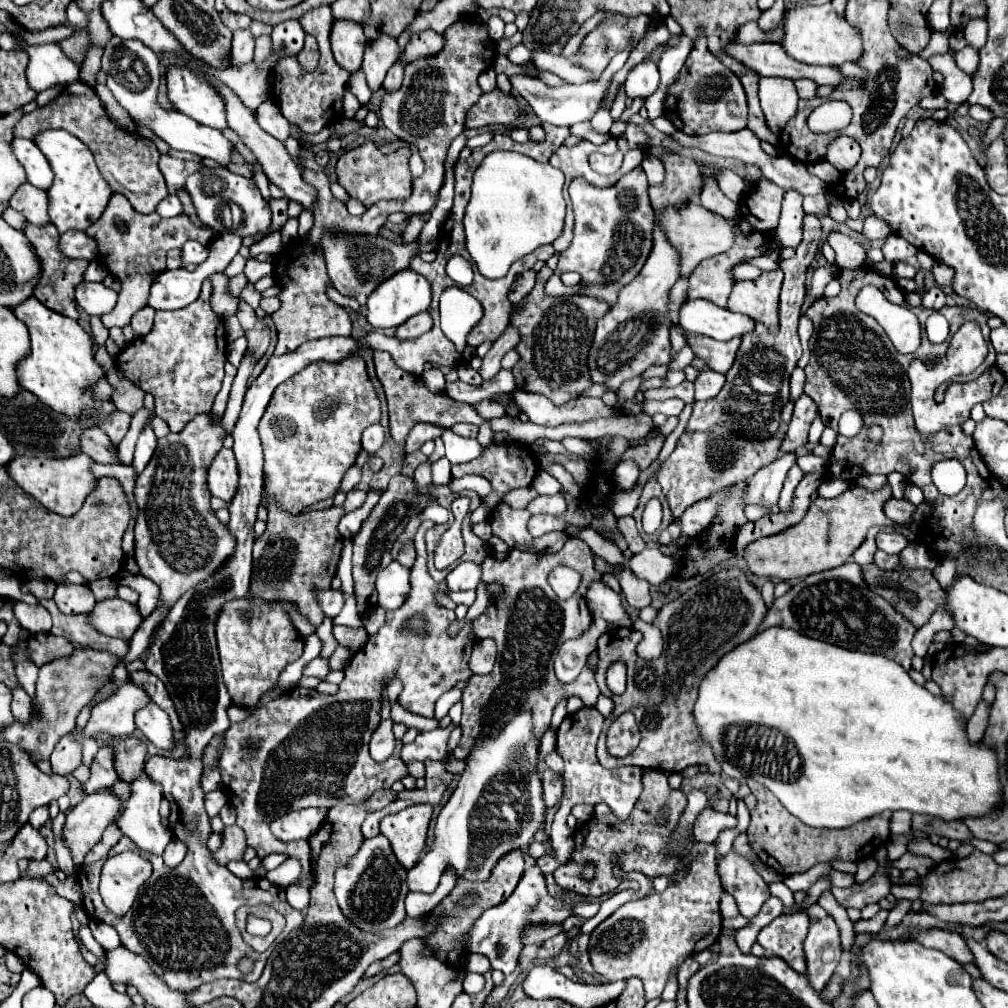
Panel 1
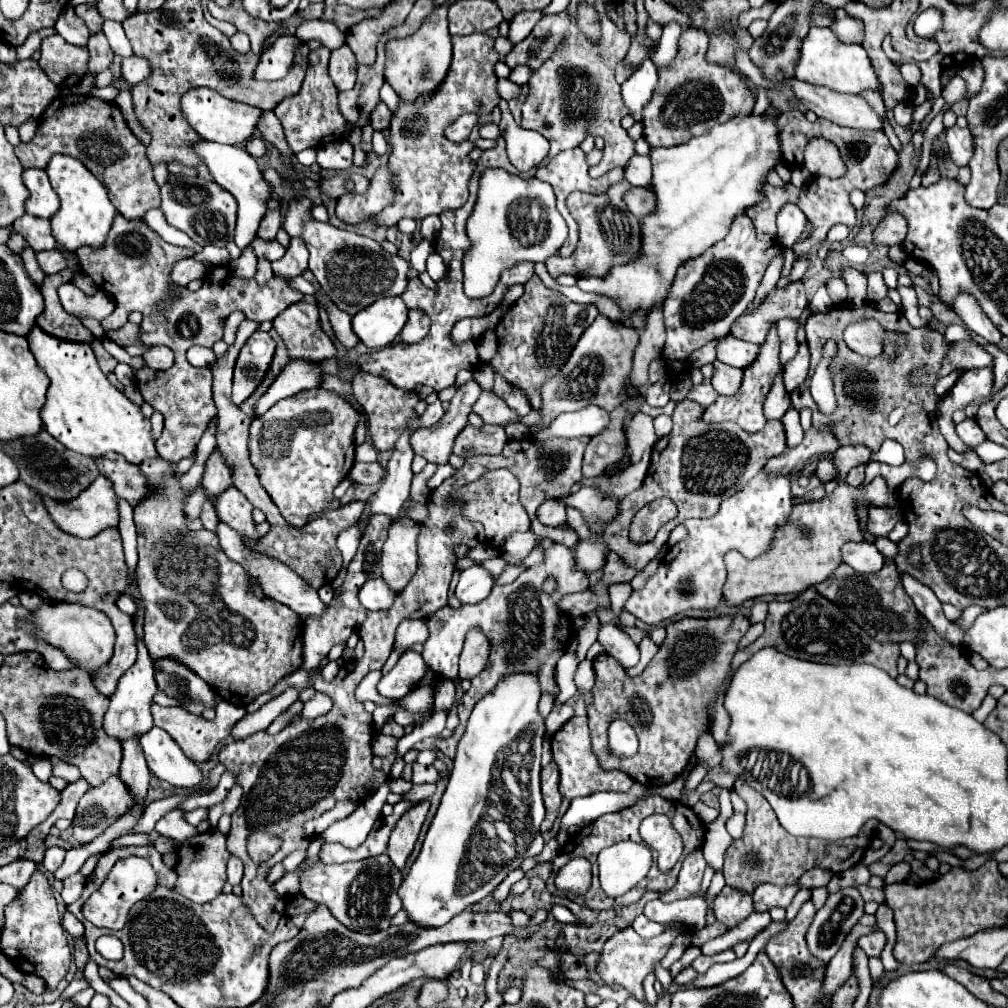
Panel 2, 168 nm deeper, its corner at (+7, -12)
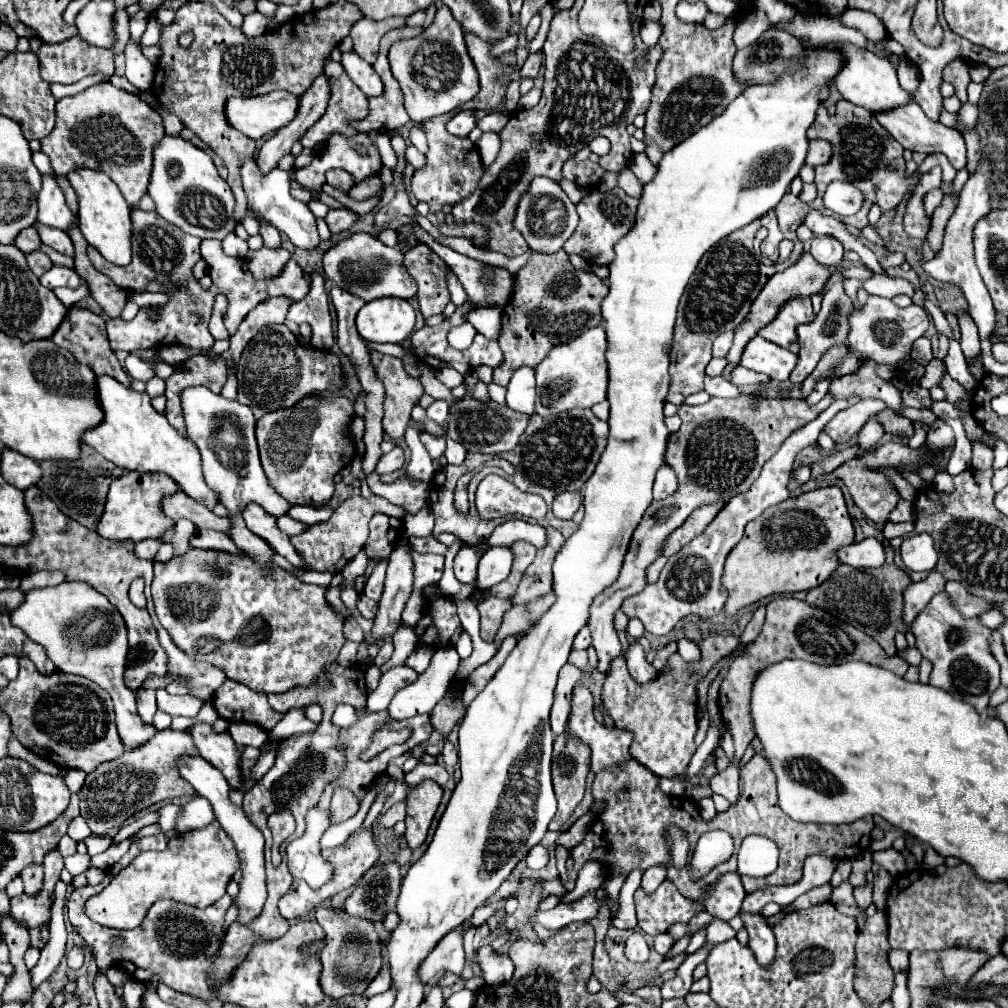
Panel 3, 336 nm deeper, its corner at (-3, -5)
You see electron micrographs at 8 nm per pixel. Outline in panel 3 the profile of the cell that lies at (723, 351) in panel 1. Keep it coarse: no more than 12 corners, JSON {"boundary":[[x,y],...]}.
{"boundary":[[734,368],[730,382],[738,388],[748,384],[768,384],[770,378],[748,370]]}

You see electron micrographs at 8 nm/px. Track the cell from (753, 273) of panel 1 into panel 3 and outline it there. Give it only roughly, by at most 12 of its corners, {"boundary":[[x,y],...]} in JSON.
{"boundary":[[836,238],[810,240],[808,252],[824,266],[838,266],[844,248]]}

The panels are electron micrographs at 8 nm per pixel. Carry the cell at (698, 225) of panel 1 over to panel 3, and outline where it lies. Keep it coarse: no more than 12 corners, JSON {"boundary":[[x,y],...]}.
{"boundary":[[628,168],[620,172],[618,186],[628,196],[640,198],[642,184]]}

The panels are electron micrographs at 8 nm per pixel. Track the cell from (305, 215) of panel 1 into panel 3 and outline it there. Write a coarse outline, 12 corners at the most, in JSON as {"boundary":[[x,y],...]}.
{"boundary":[[324,278],[288,310],[288,320],[312,326],[312,346],[334,346]]}

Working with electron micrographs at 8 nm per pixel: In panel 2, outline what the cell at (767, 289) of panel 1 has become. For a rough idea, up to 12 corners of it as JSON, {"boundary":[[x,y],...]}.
{"boundary":[[802,281],[774,289],[754,313],[736,319],[732,335],[760,345],[768,327],[800,317]]}

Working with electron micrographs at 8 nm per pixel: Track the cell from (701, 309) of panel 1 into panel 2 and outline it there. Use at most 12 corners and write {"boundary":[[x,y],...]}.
{"boundary":[[734,335],[718,339],[718,361],[746,369],[758,345]]}

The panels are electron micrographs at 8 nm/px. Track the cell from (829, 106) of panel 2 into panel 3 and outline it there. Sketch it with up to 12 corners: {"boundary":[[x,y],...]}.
{"boundary":[[916,100],[872,114],[904,148],[942,152],[960,170],[958,130],[930,120]]}

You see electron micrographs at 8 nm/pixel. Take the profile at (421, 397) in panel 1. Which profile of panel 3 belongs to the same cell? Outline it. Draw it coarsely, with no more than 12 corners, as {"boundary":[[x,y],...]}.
{"boundary":[[370,350],[386,390],[384,432],[404,436],[424,388],[402,360]]}

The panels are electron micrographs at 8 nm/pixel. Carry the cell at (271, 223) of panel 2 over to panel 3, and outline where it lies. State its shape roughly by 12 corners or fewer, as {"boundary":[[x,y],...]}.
{"boundary":[[262,224],[260,236],[264,246],[270,250],[280,248],[280,232]]}

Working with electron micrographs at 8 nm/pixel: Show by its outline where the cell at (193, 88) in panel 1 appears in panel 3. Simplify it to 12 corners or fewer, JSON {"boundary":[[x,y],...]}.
{"boundary":[[288,92],[230,96],[228,124],[252,140],[298,110]]}

